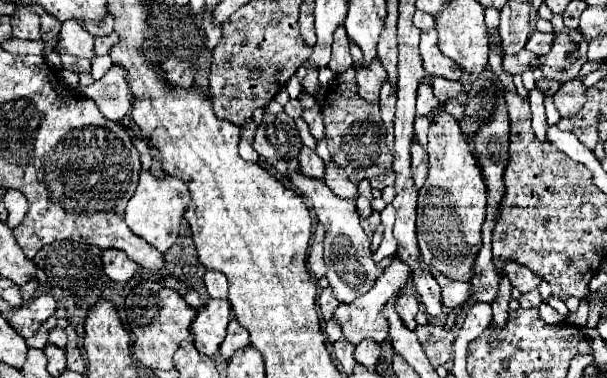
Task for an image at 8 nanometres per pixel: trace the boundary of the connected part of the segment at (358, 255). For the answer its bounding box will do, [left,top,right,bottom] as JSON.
[291,173,383,303]

